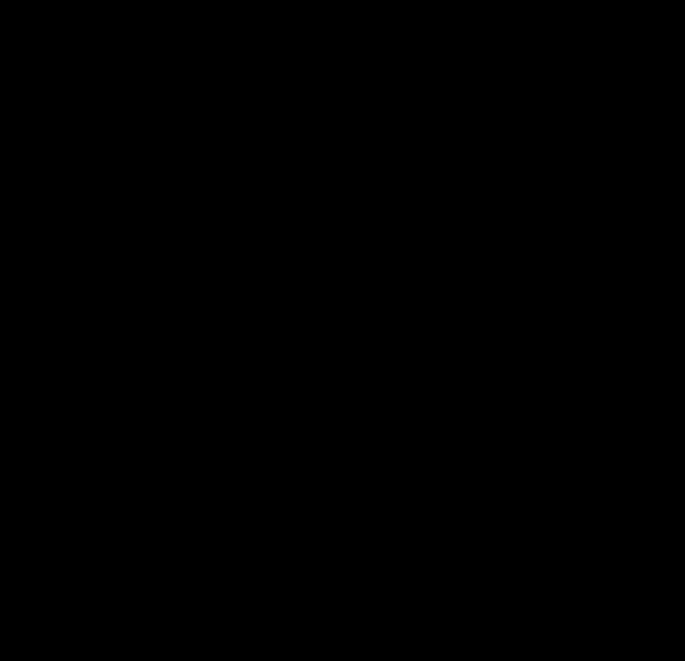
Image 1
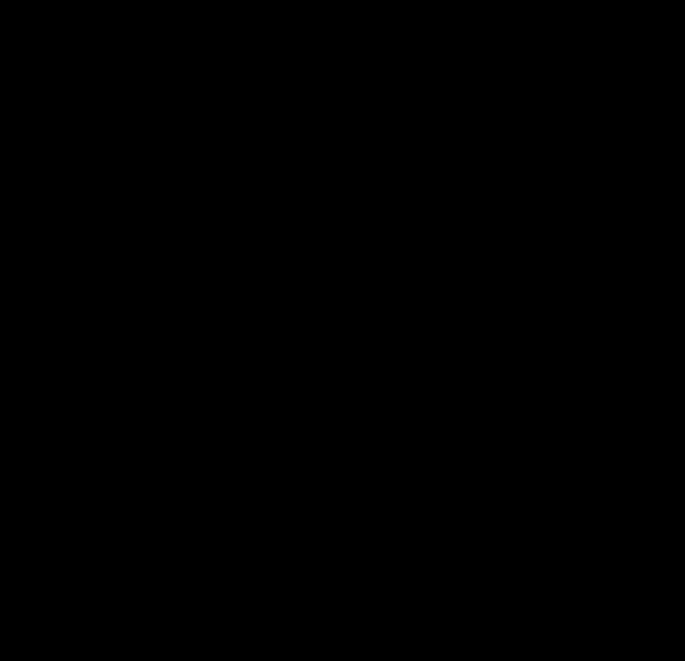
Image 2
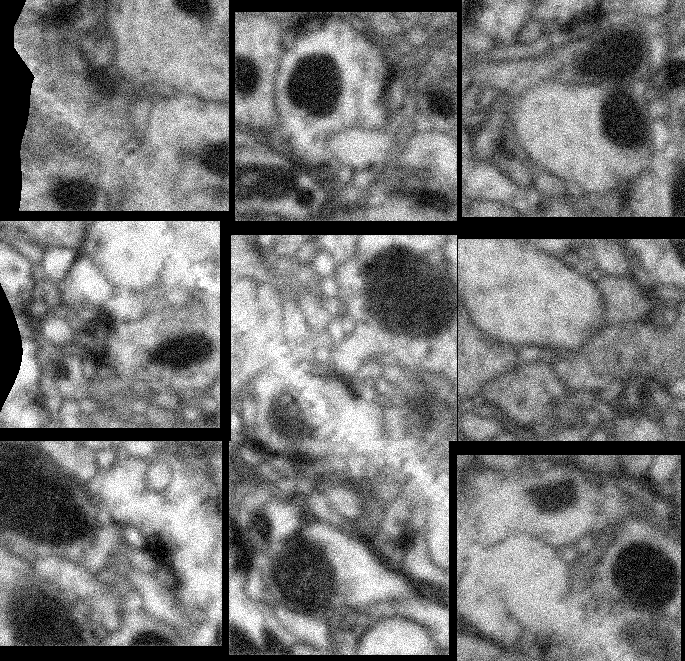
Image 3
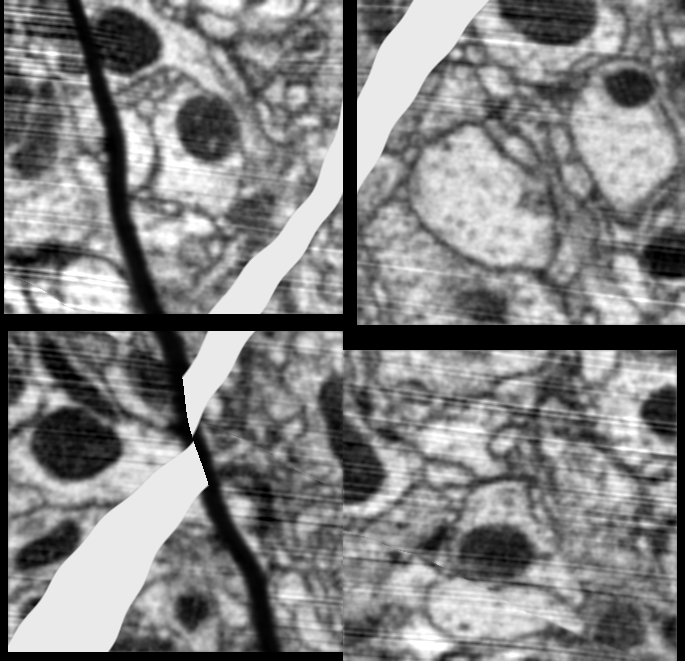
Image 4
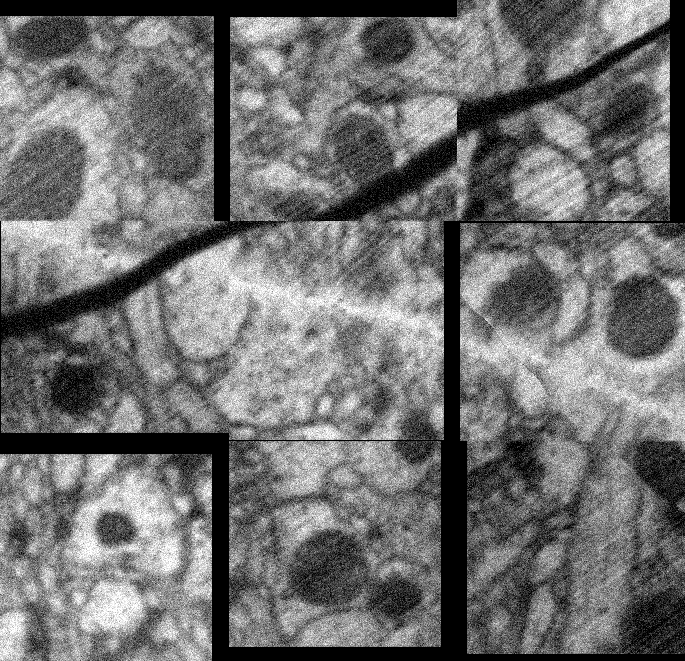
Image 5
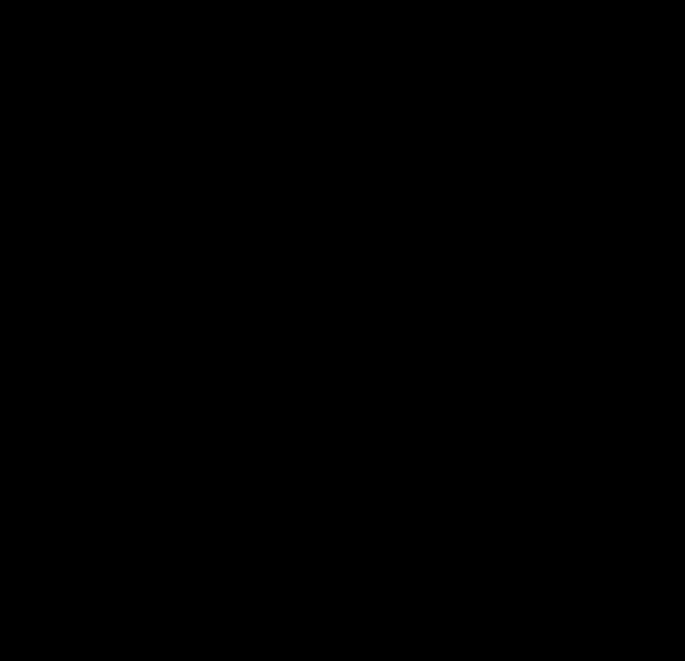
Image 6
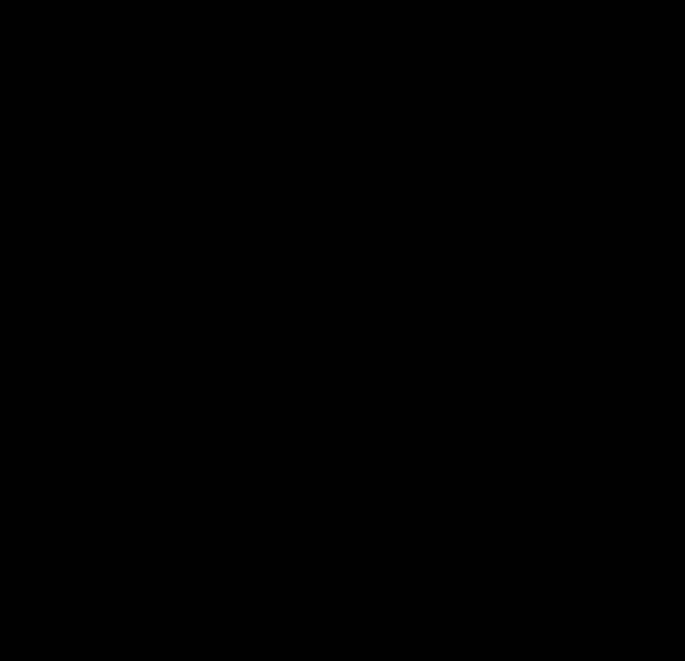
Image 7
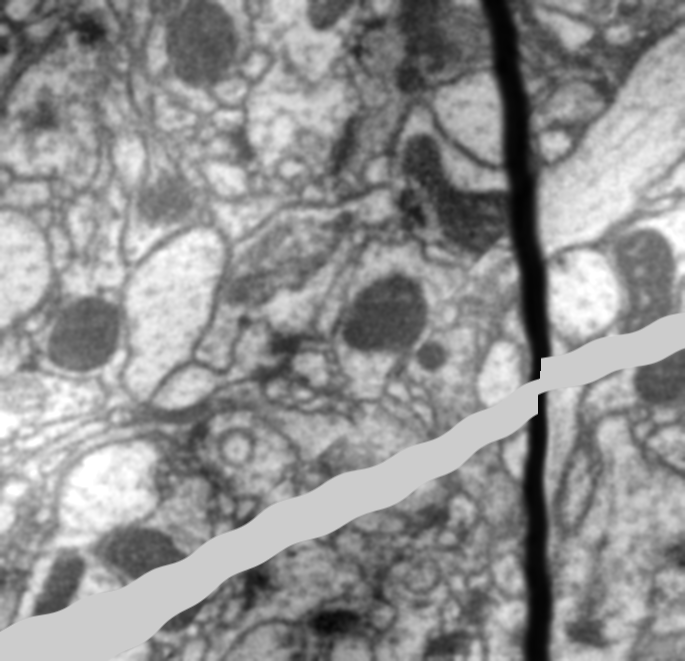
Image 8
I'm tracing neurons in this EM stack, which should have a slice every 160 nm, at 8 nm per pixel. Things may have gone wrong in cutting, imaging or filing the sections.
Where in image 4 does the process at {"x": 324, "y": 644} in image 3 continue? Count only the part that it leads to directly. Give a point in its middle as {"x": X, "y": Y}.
{"x": 116, "y": 376}

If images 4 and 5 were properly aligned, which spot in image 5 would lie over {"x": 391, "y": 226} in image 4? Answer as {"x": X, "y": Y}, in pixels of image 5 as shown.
{"x": 263, "y": 253}

